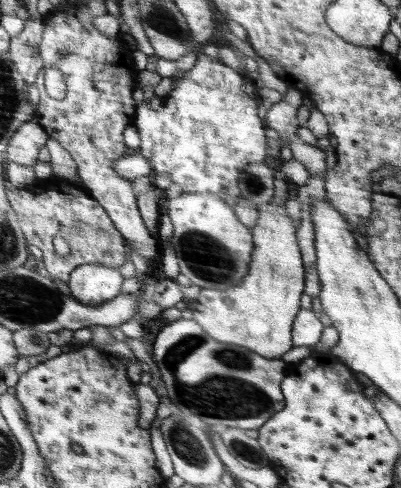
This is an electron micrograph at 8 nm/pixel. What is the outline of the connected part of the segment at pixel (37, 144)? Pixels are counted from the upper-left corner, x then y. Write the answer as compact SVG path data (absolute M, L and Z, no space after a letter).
M38 120L27 122L12 137L11 145L7 150L8 162L16 162L24 166L35 166L38 164L38 156L40 156L42 148L48 144L50 139L51 136Z

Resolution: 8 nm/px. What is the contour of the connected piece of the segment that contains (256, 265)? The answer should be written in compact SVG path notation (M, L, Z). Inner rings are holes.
M272 202L259 208L259 217L255 233L255 252L252 253L250 272L238 286L228 290L202 290L202 298L194 304L194 318L208 335L220 342L232 342L239 346L248 346L264 358L280 358L294 347L291 334L294 331L295 319L300 308L300 296L304 294L304 266L296 242L296 226L291 222L290 215L286 214L285 204L275 207Z

